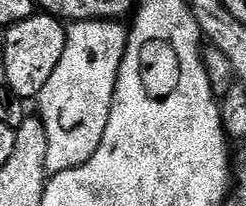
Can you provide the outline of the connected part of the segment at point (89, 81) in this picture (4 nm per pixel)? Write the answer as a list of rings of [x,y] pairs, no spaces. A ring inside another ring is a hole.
[[[84,20],[71,22],[66,26],[66,43],[64,56],[60,56],[60,64],[56,64],[56,72],[44,84],[44,92],[38,95],[37,113],[44,124],[44,132],[48,134],[48,156],[46,157],[47,175],[53,176],[60,172],[68,172],[72,168],[80,168],[100,148],[100,140],[104,140],[104,128],[108,128],[108,116],[114,103],[114,93],[118,83],[120,64],[126,51],[127,27],[121,26],[121,21]]]

